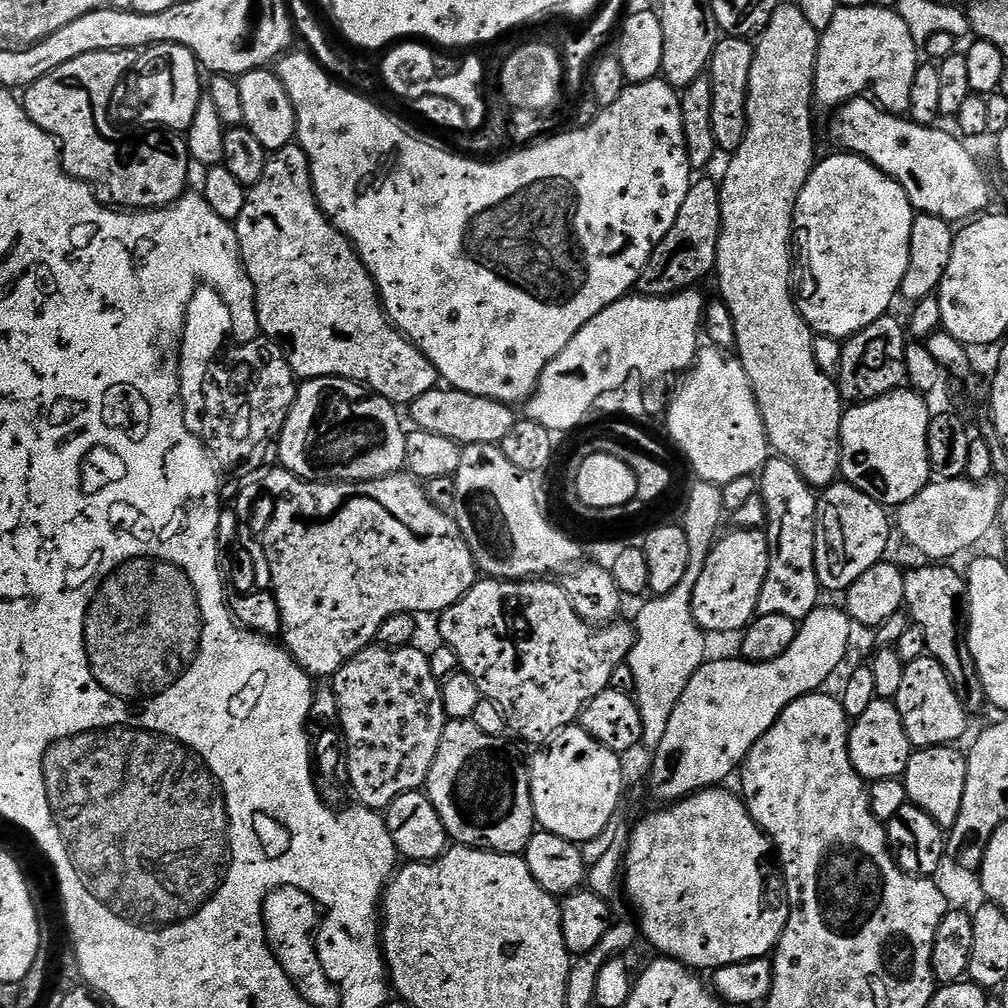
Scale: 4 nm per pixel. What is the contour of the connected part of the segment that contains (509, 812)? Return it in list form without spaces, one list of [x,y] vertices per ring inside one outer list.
[[[472,719],[470,720],[449,720],[442,730],[442,742],[438,746],[438,754],[434,766],[428,775],[426,785],[426,793],[430,802],[433,803],[434,810],[437,811],[438,818],[441,819],[442,826],[448,831],[449,837],[457,845],[465,848],[483,848],[486,852],[501,852],[507,856],[515,856],[523,853],[528,847],[530,838],[538,830],[536,823],[536,815],[534,814],[534,806],[532,805],[532,778],[530,768],[527,763],[520,761],[520,756],[507,744],[504,736],[491,736],[490,734],[482,734],[482,730],[478,730],[478,726],[474,726]]]

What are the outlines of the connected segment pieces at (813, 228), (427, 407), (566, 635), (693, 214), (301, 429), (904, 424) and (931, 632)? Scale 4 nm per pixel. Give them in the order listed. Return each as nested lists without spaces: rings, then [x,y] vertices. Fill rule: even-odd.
[[[839,154],[840,156],[828,156],[819,161],[813,168],[806,186],[800,191],[800,197],[796,203],[796,219],[794,221],[794,244],[798,249],[798,271],[794,276],[794,295],[796,307],[800,309],[802,318],[808,323],[816,336],[835,336],[847,338],[861,332],[866,326],[870,326],[878,318],[889,315],[891,306],[900,296],[902,278],[906,278],[906,266],[910,266],[910,234],[917,218],[917,213],[912,207],[908,191],[894,178],[890,178],[882,170],[878,170],[869,160],[863,160],[860,156],[851,154]]]
[[[444,386],[432,388],[422,398],[412,401],[410,405],[412,420],[417,429],[430,434],[442,434],[442,438],[450,438],[455,444],[467,446],[469,444],[488,443],[500,445],[502,438],[514,430],[518,416],[512,412],[509,405],[475,396],[469,392],[457,392]]]
[[[491,578],[477,579],[476,584],[466,595],[458,602],[454,602],[454,606],[450,606],[445,612],[439,613],[440,620],[440,636],[443,643],[450,650],[454,650],[454,654],[458,658],[460,668],[472,675],[474,682],[478,686],[481,697],[486,700],[492,700],[504,711],[504,717],[508,720],[508,727],[514,733],[517,732],[524,740],[536,744],[547,742],[553,736],[558,735],[563,728],[571,728],[579,721],[580,712],[586,705],[591,702],[595,696],[602,694],[610,687],[612,683],[612,675],[614,670],[618,670],[618,666],[627,661],[631,654],[631,648],[636,643],[636,629],[631,623],[620,624],[621,622],[613,622],[607,626],[593,626],[585,622],[582,616],[576,612],[576,605],[570,599],[567,592],[559,583],[548,584],[547,579],[533,578],[530,580],[493,580]]]
[[[697,179],[686,194],[686,202],[682,202],[682,210],[678,210],[674,226],[644,267],[639,287],[650,296],[672,296],[675,292],[695,289],[699,285],[696,283],[707,276],[709,279],[716,271],[718,238],[723,225],[720,184]]]
[[[323,376],[299,385],[297,398],[278,437],[280,460],[287,471],[309,482],[357,484],[397,475],[405,467],[406,428],[400,425],[397,405],[373,394],[363,384],[340,376]]]
[[[897,390],[865,404],[852,404],[842,418],[840,470],[843,479],[892,510],[910,502],[934,476],[928,457],[928,427],[933,413],[928,412],[924,400],[927,399],[921,393]]]
[[[928,562],[925,565],[925,568],[916,568],[913,572],[911,570],[905,571],[904,602],[907,613],[914,621],[915,627],[920,628],[922,634],[926,634],[927,655],[933,656],[946,669],[949,678],[952,680],[952,685],[956,687],[956,693],[960,695],[961,702],[964,703],[969,713],[976,714],[980,707],[985,707],[986,697],[984,695],[984,687],[980,681],[980,675],[976,669],[976,663],[968,649],[966,628],[962,623],[962,605],[966,600],[965,577],[961,573],[959,576],[954,569],[948,568],[952,566],[945,566],[940,562]]]

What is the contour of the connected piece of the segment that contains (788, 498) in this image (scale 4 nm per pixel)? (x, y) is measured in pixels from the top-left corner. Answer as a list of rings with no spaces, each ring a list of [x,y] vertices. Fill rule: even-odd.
[[[773,455],[771,459],[769,459],[768,463],[764,465],[762,471],[759,473],[758,479],[760,482],[760,491],[758,495],[760,499],[763,500],[764,502],[764,515],[766,517],[766,535],[768,537],[768,545],[770,546],[770,566],[768,567],[768,573],[766,574],[766,582],[762,582],[762,594],[758,598],[758,606],[756,607],[756,615],[757,616],[769,616],[770,614],[778,614],[779,612],[784,612],[785,610],[792,610],[788,608],[804,608],[803,610],[811,610],[817,607],[817,605],[821,603],[820,596],[822,597],[822,589],[821,589],[820,583],[818,582],[818,574],[816,573],[816,530],[818,527],[818,492],[817,492],[817,489],[813,488],[812,485],[807,484],[807,482],[804,481],[800,471],[798,471],[798,469],[795,468],[795,466],[793,466],[792,463],[789,462],[789,460],[783,460],[782,457],[777,456],[777,455]]]

